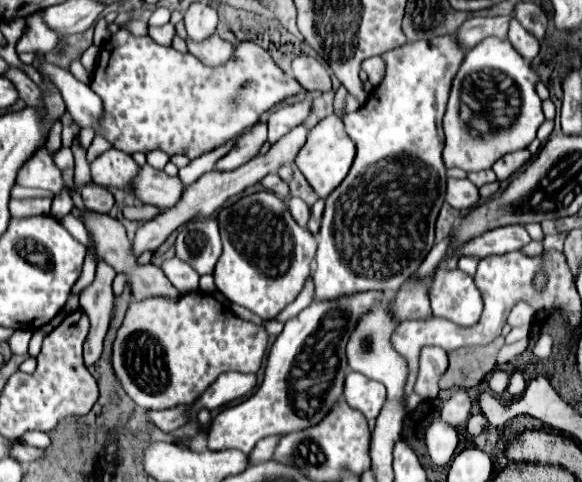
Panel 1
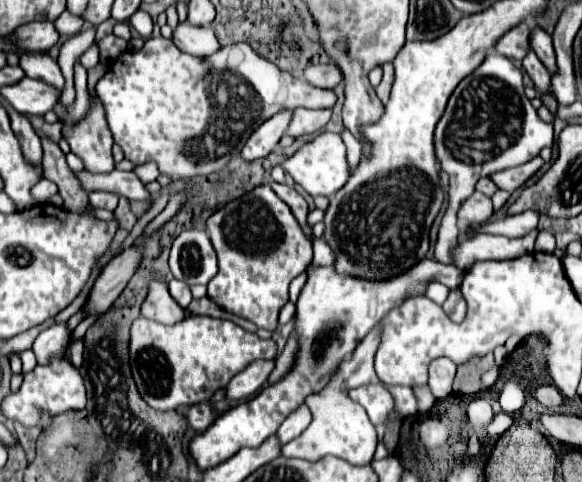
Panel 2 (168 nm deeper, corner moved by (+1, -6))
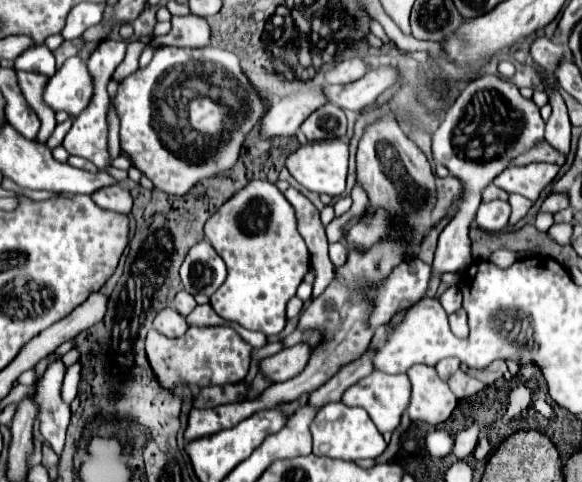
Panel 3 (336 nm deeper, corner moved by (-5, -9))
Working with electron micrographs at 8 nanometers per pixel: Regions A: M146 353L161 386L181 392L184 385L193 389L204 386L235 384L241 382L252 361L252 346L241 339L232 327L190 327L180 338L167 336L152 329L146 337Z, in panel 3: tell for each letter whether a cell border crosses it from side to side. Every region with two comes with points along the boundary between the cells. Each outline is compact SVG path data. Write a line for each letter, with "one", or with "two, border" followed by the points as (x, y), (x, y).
A: one

